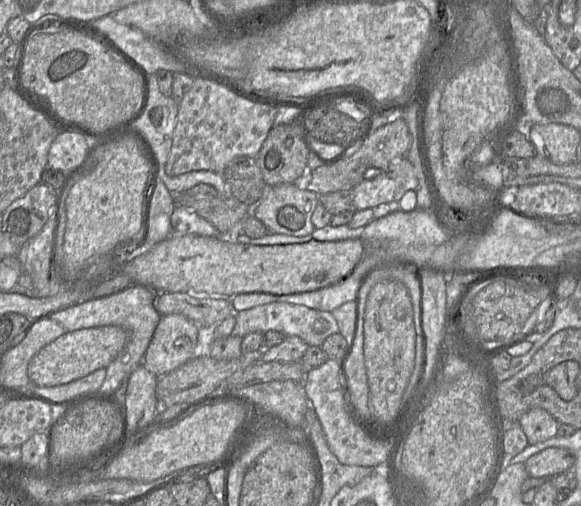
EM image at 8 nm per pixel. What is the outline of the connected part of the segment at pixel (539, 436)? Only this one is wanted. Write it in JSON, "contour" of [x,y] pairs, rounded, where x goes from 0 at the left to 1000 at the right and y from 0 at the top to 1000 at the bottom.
{"contour":[[[933,806],[909,810],[893,824],[892,834],[909,868],[910,879],[962,864],[964,836]]]}

